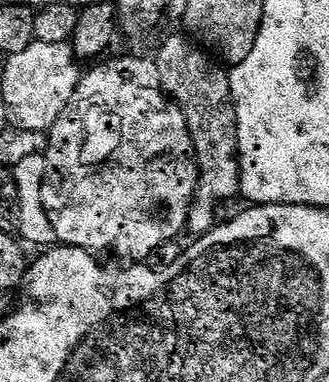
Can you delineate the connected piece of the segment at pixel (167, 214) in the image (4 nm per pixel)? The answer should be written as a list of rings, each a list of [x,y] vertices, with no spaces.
[[[126,56],[123,60],[110,60],[107,59],[105,62],[107,64],[99,63],[97,66],[99,68],[94,68],[91,72],[87,71],[83,75],[82,79],[79,80],[76,90],[72,94],[72,98],[68,102],[68,106],[64,106],[64,110],[60,114],[60,118],[56,118],[56,122],[50,127],[48,133],[48,139],[50,139],[50,145],[44,148],[44,155],[46,158],[46,173],[44,174],[44,214],[48,214],[48,222],[52,222],[52,230],[56,230],[56,241],[59,245],[65,246],[70,250],[85,250],[95,254],[103,254],[102,252],[115,252],[118,256],[123,256],[123,261],[126,262],[146,262],[150,255],[153,254],[157,248],[162,248],[165,246],[169,240],[174,240],[177,238],[181,232],[185,233],[187,231],[186,219],[190,213],[190,206],[194,203],[194,192],[198,188],[198,162],[194,158],[194,143],[190,137],[190,131],[188,130],[188,122],[184,118],[184,114],[179,110],[178,105],[162,91],[162,83],[158,77],[158,65],[153,59],[150,60],[137,60],[134,56]]]

